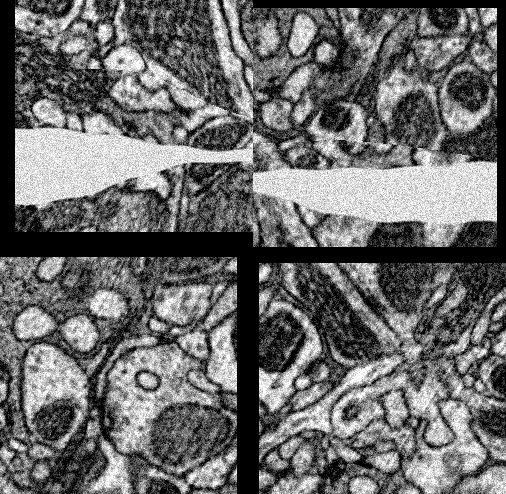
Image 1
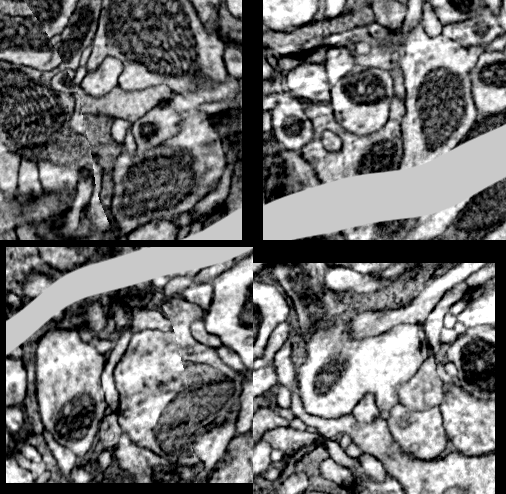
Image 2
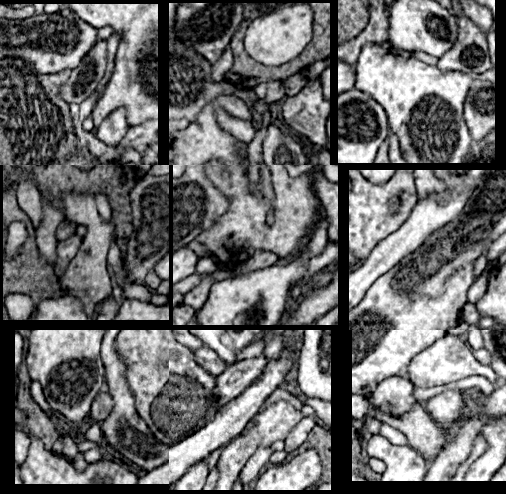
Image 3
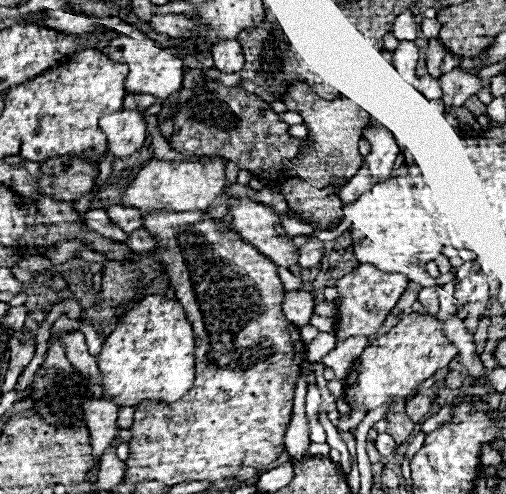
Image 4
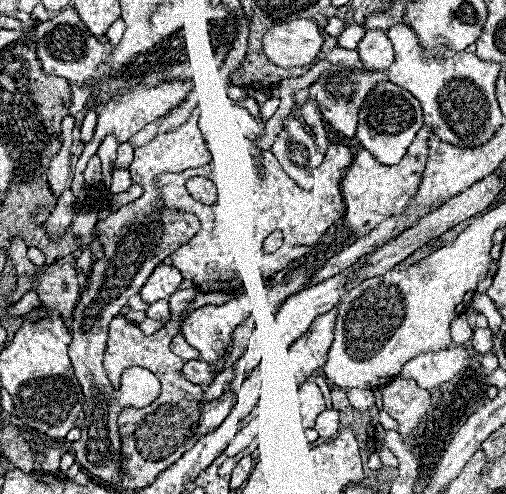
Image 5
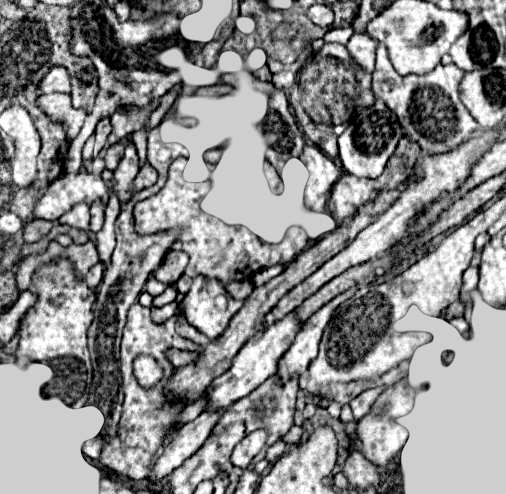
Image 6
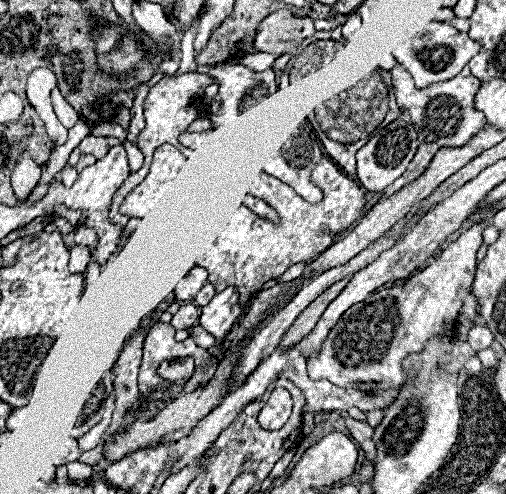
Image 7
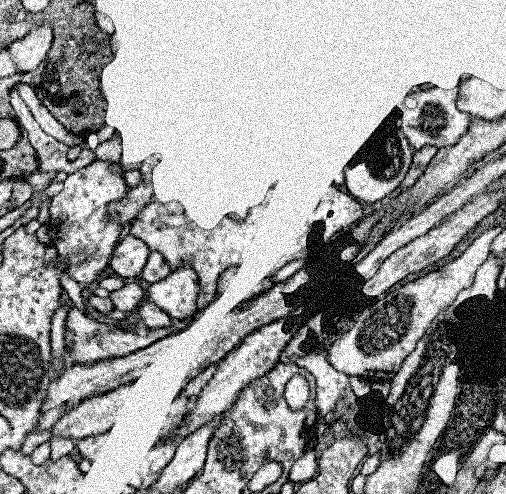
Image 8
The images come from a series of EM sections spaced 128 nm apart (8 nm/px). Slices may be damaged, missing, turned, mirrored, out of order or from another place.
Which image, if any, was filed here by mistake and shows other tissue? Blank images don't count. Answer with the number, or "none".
4

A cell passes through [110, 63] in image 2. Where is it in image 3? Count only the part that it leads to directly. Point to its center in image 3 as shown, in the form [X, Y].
[112, 131]

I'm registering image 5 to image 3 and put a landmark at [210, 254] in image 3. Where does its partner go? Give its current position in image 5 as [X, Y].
[196, 272]

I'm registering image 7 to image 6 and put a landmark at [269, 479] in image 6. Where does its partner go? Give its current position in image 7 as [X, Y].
[280, 489]

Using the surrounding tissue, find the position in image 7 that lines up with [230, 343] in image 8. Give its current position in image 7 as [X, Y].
[225, 362]

